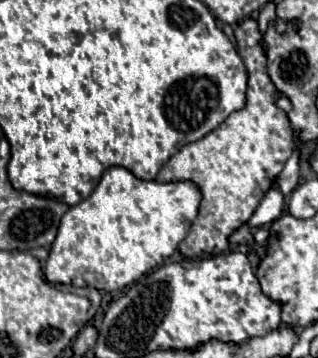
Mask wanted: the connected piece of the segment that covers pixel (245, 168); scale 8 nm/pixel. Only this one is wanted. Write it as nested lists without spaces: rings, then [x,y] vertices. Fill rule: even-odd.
[[[248,18],[246,22],[242,22],[236,28],[236,40],[238,40],[238,52],[246,64],[248,70],[248,102],[246,108],[240,112],[232,112],[232,116],[228,116],[224,120],[224,124],[220,124],[220,128],[212,130],[208,136],[200,138],[198,142],[186,144],[178,150],[178,154],[174,154],[158,172],[156,182],[194,182],[200,192],[202,192],[202,202],[200,202],[200,210],[196,220],[190,226],[188,236],[178,244],[178,252],[186,258],[202,258],[202,254],[210,254],[210,256],[220,256],[224,252],[228,252],[228,236],[238,230],[242,224],[248,222],[248,218],[254,214],[256,206],[260,204],[260,200],[264,198],[264,194],[272,188],[276,176],[282,172],[284,162],[292,156],[292,128],[288,124],[286,112],[282,112],[274,100],[276,100],[276,88],[272,84],[272,80],[266,74],[266,56],[262,52],[260,46],[260,32],[258,32],[258,24],[256,20]]]

